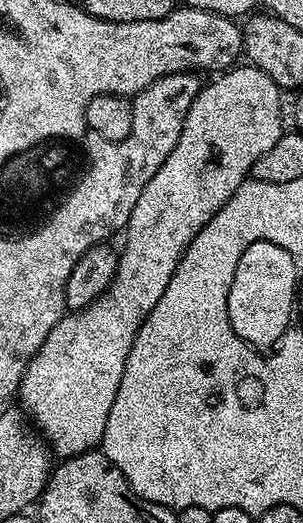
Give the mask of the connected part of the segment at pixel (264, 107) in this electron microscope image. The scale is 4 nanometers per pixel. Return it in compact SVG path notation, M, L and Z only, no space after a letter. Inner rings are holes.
M243 65L213 77L216 79L209 86L208 83L201 85L200 95L194 104L190 104L190 112L186 112L186 124L182 128L182 136L178 136L178 144L174 144L174 152L170 152L162 168L150 176L150 184L142 188L142 196L138 196L138 204L134 204L134 212L130 212L126 227L128 243L124 251L119 251L116 275L108 285L108 291L86 308L65 313L60 322L50 328L50 336L42 340L42 348L38 348L22 376L18 402L24 405L23 413L44 441L54 447L55 453L60 453L61 459L73 458L100 446L106 432L106 420L110 420L110 408L114 408L114 396L118 396L118 384L122 384L126 356L130 356L138 328L142 328L154 304L162 300L162 292L166 292L166 284L170 284L172 273L178 268L194 236L202 232L205 224L251 175L254 160L258 160L262 152L274 148L281 134L285 133L286 114L280 111L280 87L258 67Z

